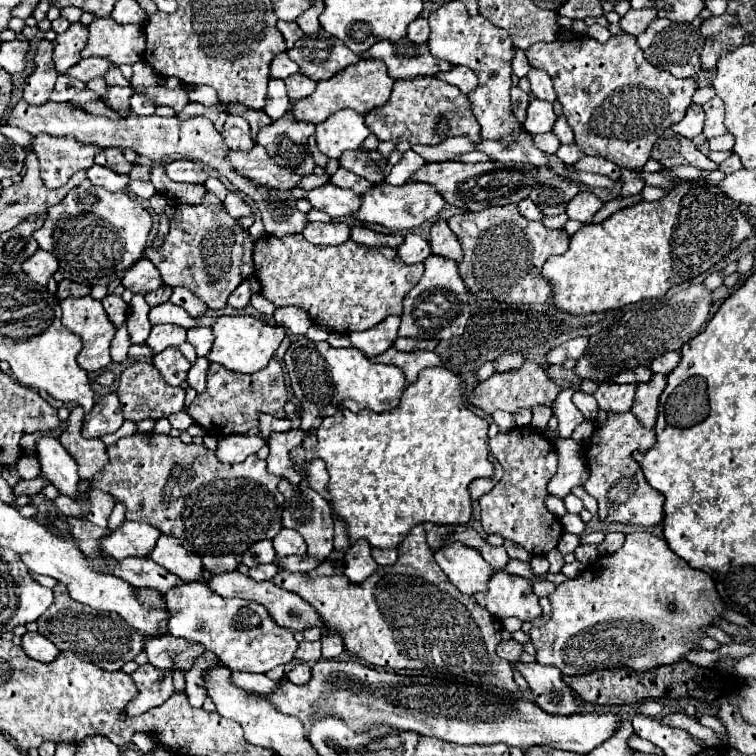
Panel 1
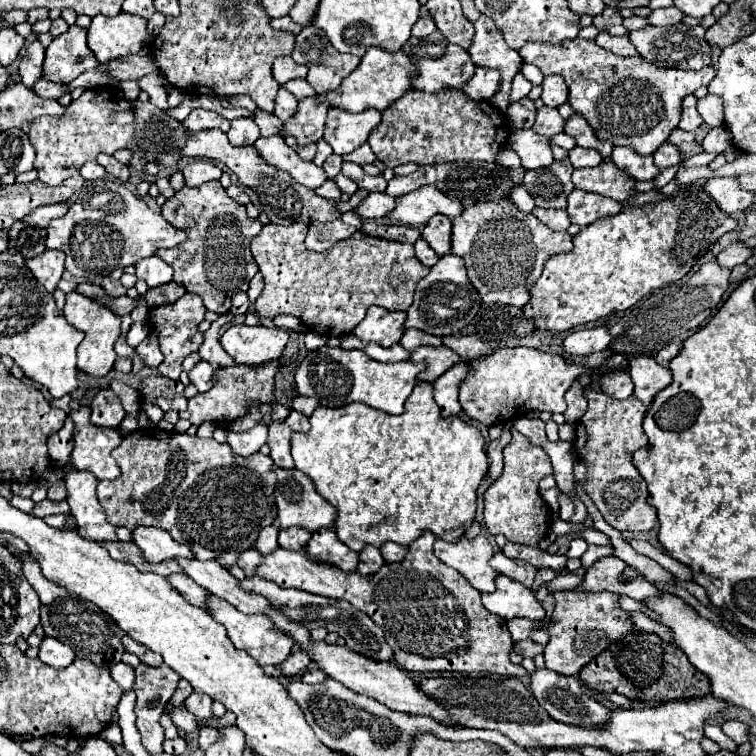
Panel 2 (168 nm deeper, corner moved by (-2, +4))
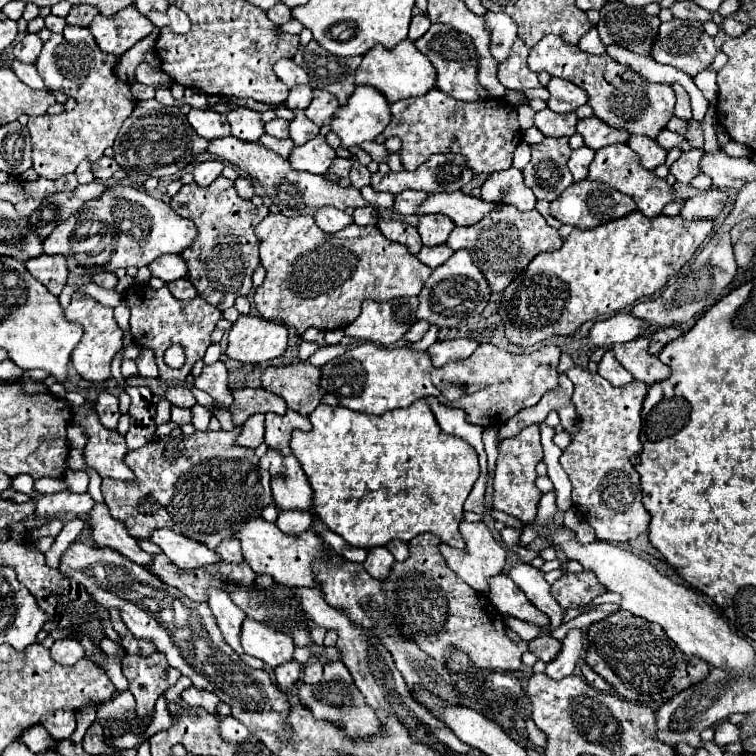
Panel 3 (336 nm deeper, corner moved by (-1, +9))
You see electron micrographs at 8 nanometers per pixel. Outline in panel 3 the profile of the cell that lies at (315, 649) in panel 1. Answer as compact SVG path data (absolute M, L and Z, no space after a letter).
M298 661L284 663L282 667L276 667L274 675L276 675L276 685L278 685L278 689L288 697L288 703L290 703L290 705L296 705L296 703L298 703L298 697L292 693L292 689L294 689L294 687L298 685L298 681L300 681L302 665L300 665Z

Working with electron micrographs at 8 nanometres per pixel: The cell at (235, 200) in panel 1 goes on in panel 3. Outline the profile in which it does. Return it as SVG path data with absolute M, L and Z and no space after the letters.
M238 177L234 183L236 183L236 191L238 191L238 195L240 195L240 197L252 199L252 197L256 195L254 185L252 185L252 181L250 181L250 179L246 179L246 177Z

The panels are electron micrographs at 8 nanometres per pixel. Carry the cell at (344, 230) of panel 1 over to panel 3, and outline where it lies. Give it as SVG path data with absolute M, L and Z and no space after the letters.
M322 207L316 211L316 225L324 231L324 233L336 233L340 229L344 229L352 217L346 211L340 211L336 207Z

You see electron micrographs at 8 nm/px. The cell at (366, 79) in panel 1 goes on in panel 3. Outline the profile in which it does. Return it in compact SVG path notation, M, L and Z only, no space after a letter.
M406 39L406 41L398 43L394 49L384 49L382 45L372 47L362 57L362 63L356 71L356 83L372 85L386 95L388 103L396 103L400 99L426 95L430 89L434 89L436 87L436 69L430 63L430 59L424 53L420 53L410 39Z

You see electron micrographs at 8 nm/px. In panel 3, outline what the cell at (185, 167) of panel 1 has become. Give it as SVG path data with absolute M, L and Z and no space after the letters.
M214 159L214 161L204 161L204 163L198 163L194 167L194 179L200 187L208 187L210 183L216 181L216 177L222 175L222 169L224 169L224 163Z

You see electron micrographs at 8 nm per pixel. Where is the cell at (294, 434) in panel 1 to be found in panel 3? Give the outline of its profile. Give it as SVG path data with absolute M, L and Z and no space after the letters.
M286 411L284 415L266 413L266 445L280 451L290 453L290 437L292 429L310 429L310 421L296 411Z

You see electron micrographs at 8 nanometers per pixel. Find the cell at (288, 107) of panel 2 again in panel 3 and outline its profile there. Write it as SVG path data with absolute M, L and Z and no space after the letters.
M294 111L294 113L296 113L296 119L290 121L290 139L294 141L294 147L300 147L312 137L316 137L320 133L320 127L314 125L310 119L306 119L302 111Z

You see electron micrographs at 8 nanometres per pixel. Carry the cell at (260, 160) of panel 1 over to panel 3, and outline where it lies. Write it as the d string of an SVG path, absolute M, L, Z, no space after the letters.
M324 135L310 139L302 147L296 147L288 157L288 161L294 169L318 173L318 175L326 173L326 169L332 165L334 159L336 159L336 151L332 147L328 147Z

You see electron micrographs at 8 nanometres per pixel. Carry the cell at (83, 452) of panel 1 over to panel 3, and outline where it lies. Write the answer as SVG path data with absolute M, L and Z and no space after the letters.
M90 403L74 409L74 423L82 425L88 435L84 459L100 473L100 477L124 481L136 479L132 469L124 463L124 457L128 453L124 437L116 429L106 429L94 415L94 407Z

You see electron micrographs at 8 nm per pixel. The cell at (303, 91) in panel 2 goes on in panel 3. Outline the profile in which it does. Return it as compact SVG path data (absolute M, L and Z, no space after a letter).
M294 87L294 89L290 89L284 105L292 111L296 111L296 109L304 111L310 105L310 101L312 101L312 87Z

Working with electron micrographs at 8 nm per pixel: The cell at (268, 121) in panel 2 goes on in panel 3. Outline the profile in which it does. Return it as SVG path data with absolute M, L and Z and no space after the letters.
M272 119L266 123L266 133L278 139L288 139L288 121L286 119Z

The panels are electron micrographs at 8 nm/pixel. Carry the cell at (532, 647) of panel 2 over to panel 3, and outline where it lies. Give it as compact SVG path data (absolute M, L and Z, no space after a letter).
M540 635L540 637L536 637L534 641L530 641L528 647L530 647L530 651L532 651L540 661L550 663L550 661L556 659L556 655L560 653L562 643L560 643L558 639L554 639L554 637L550 637L550 635Z

